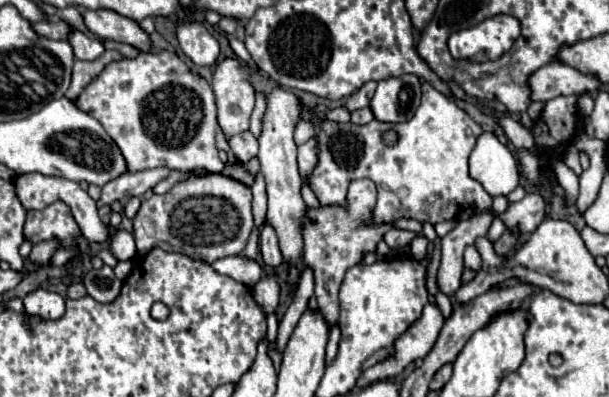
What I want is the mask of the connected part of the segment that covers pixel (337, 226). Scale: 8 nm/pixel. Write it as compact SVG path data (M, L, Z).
M369 178L355 180L349 186L349 210L343 210L339 206L323 206L319 210L309 210L305 214L303 222L303 242L305 242L305 266L311 266L315 270L315 296L319 302L319 312L323 314L323 320L329 328L333 328L339 322L339 300L337 292L341 286L341 280L349 266L355 266L365 252L373 252L377 242L383 238L387 230L391 230L391 224L383 226L371 226L371 210L375 206L377 188L375 182Z

